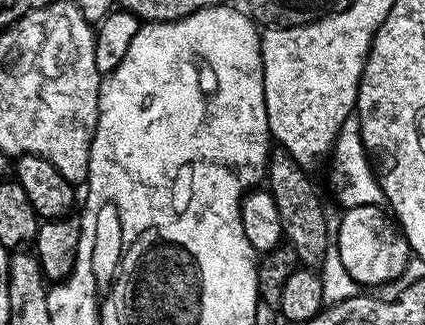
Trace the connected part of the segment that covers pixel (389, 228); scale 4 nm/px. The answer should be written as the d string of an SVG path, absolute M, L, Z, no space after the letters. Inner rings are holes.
M362 206L343 210L339 218L339 232L334 235L334 245L339 247L341 260L349 276L359 282L360 287L383 286L391 282L407 266L409 247L398 225L377 206Z

